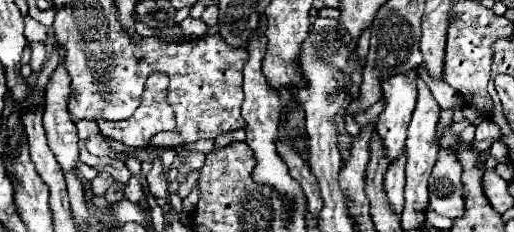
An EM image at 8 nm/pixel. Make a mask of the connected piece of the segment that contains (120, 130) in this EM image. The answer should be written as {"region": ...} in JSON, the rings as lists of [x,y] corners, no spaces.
{"region":[[[150,73],[146,79],[144,93],[140,97],[140,107],[136,109],[136,113],[126,121],[98,121],[102,135],[122,141],[128,147],[146,147],[146,143],[150,141],[152,135],[160,133],[160,131],[172,131],[176,127],[176,115],[174,115],[174,109],[168,105],[168,85],[169,78],[164,73]]]}

